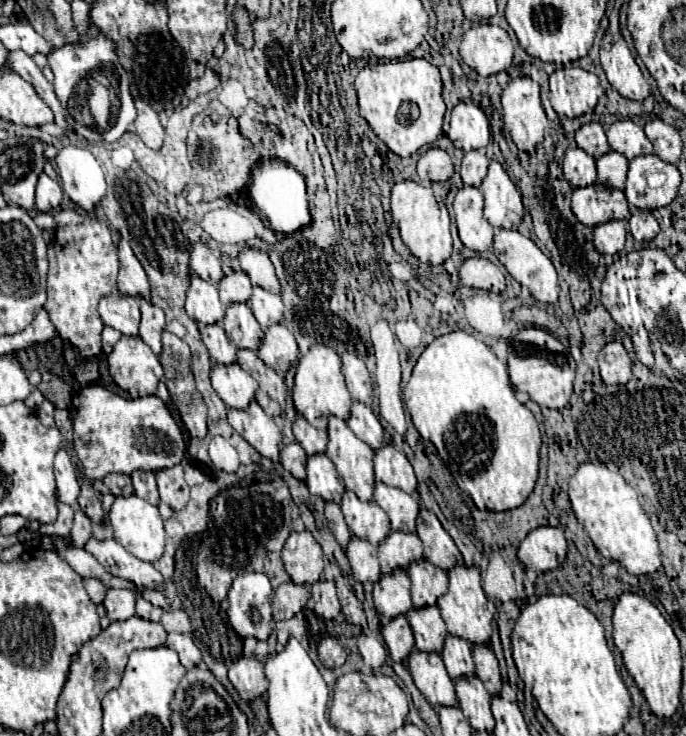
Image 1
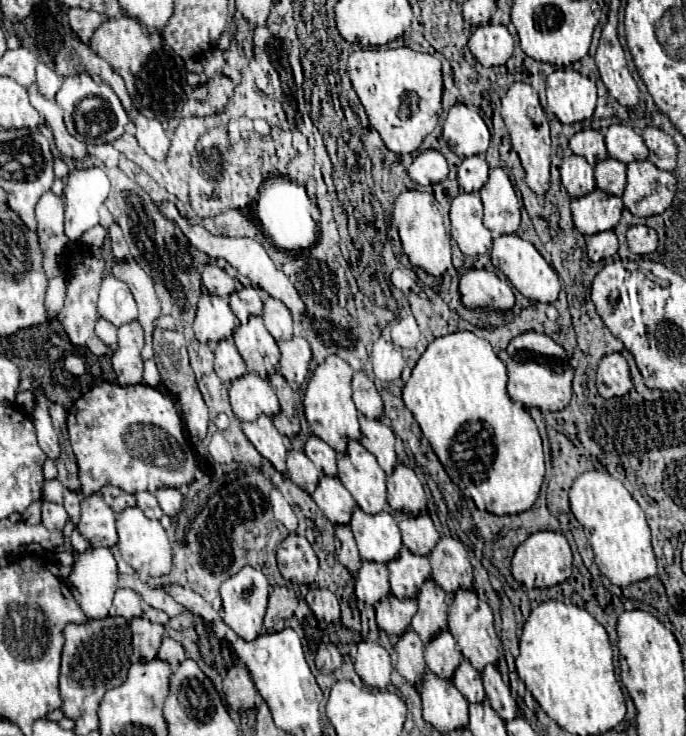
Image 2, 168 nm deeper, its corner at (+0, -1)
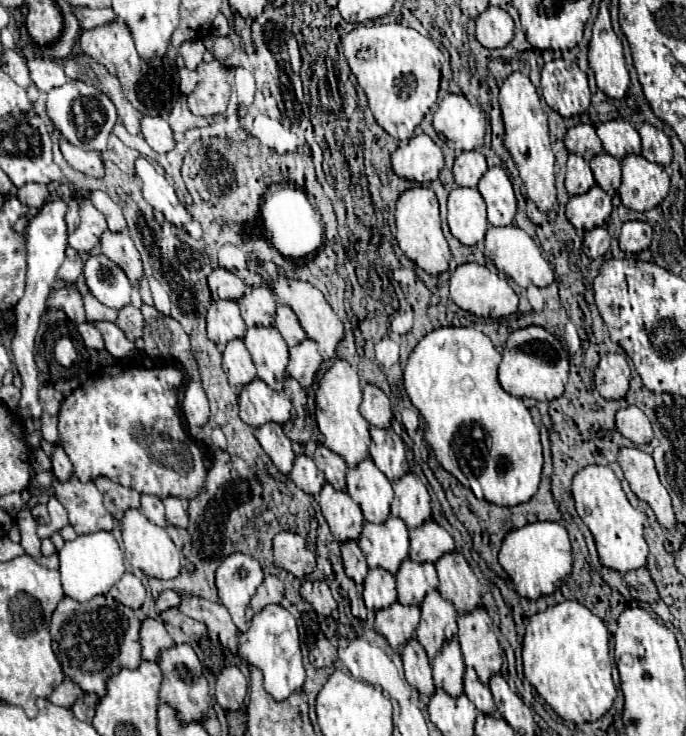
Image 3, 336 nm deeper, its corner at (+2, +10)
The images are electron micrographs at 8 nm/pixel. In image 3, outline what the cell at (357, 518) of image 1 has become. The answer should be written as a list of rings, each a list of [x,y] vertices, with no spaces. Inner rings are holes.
[[[393,515],[379,525],[363,521],[363,531],[357,545],[363,551],[369,567],[383,567],[389,569],[389,573],[397,573],[401,561],[409,555],[407,525]]]

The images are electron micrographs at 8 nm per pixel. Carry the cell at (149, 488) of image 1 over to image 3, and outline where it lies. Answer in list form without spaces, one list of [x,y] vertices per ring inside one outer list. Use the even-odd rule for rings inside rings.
[[[141,495],[141,511],[147,519],[151,519],[153,523],[165,527],[165,507],[161,503],[159,497],[155,495]]]

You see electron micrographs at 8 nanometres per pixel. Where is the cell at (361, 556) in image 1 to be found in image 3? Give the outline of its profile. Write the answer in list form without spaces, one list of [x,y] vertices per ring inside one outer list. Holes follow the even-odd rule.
[[[381,567],[369,569],[363,583],[363,599],[367,609],[373,609],[373,611],[389,607],[393,601],[397,601],[395,577]]]

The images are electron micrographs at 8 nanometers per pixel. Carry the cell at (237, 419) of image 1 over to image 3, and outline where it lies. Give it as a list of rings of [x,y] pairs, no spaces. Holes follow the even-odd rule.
[[[265,423],[261,427],[255,429],[255,437],[261,443],[263,451],[271,457],[271,461],[277,465],[277,469],[281,473],[289,473],[293,467],[293,449],[291,449],[291,441],[287,439],[287,435],[283,433],[279,423]]]

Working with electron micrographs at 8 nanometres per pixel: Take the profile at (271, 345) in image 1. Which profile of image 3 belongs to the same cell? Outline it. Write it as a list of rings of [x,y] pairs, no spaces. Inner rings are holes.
[[[305,339],[299,345],[289,349],[289,365],[287,373],[301,383],[301,387],[309,387],[313,377],[321,365],[321,355],[317,351],[317,343],[313,339]]]

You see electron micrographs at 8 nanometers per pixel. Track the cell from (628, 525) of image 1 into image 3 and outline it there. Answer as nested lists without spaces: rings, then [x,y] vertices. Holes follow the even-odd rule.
[[[589,465],[573,477],[571,491],[579,517],[593,533],[601,565],[615,569],[619,573],[645,567],[649,547],[643,537],[643,525],[647,521],[647,515],[629,503],[621,487],[621,481],[615,477],[615,473],[609,467]]]

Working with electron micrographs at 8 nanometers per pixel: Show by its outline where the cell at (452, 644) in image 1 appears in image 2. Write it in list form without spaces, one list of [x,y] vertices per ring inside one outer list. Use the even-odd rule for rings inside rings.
[[[465,658],[453,676],[453,684],[469,702],[483,702],[487,698],[481,684],[481,674]]]

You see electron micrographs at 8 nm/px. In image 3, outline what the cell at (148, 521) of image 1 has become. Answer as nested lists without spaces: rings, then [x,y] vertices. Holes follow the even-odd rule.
[[[127,509],[121,519],[121,535],[125,547],[125,559],[141,569],[149,577],[157,579],[173,579],[181,571],[181,551],[175,547],[167,531],[155,523],[151,523],[139,509]]]

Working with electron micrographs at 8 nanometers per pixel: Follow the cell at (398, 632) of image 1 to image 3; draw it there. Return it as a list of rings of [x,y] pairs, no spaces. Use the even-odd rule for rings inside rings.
[[[409,639],[401,649],[401,659],[405,667],[405,679],[423,695],[433,695],[435,685],[431,677],[431,665],[423,645],[417,639]]]

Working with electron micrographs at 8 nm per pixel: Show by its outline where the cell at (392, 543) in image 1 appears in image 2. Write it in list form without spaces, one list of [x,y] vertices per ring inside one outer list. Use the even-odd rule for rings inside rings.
[[[407,548],[401,550],[397,560],[387,564],[391,592],[395,598],[417,598],[421,584],[431,578],[431,564],[425,556],[415,556]]]

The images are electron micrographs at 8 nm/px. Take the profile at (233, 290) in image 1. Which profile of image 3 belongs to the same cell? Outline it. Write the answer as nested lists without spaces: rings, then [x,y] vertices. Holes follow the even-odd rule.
[[[253,287],[251,293],[243,295],[237,303],[247,325],[273,325],[277,301],[273,297],[271,287]]]

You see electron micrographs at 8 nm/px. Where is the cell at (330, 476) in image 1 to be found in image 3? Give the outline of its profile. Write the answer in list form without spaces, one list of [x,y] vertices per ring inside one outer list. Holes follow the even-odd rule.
[[[325,483],[317,501],[331,527],[331,533],[339,541],[357,539],[357,533],[361,533],[363,513],[347,491],[339,491],[331,483]]]

